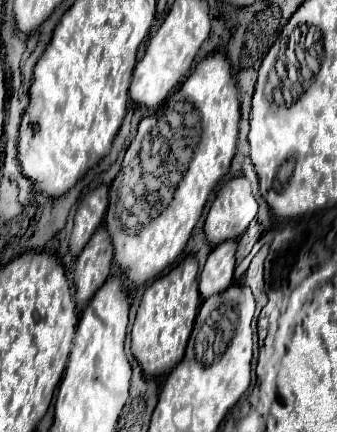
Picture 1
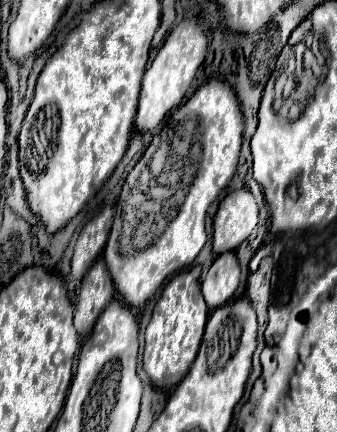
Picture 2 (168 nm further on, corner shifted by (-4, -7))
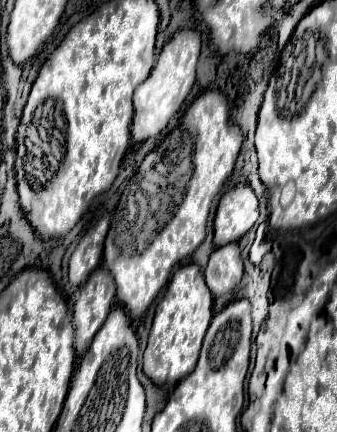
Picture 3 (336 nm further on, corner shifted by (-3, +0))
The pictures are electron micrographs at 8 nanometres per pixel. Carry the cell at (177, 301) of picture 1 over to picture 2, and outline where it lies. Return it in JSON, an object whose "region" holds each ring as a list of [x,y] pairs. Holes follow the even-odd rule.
{"region":[[[193,266],[169,280],[169,284],[161,292],[161,298],[155,304],[151,322],[145,330],[143,366],[153,386],[157,388],[163,388],[163,390],[175,388],[183,380],[183,376],[189,372],[197,356],[197,350],[205,332],[205,324],[209,318],[209,308],[201,294],[199,274],[201,274],[201,268]]]}

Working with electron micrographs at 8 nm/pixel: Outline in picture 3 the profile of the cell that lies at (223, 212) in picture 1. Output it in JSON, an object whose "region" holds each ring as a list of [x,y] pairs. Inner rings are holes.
{"region":[[[236,185],[220,197],[214,217],[214,245],[238,241],[258,219],[258,197],[250,185]]]}

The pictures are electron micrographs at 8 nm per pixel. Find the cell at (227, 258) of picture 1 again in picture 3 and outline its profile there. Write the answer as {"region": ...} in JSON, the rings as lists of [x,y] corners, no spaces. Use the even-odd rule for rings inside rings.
{"region":[[[238,243],[218,247],[208,261],[204,279],[212,295],[224,295],[232,291],[242,279],[242,259]]]}

